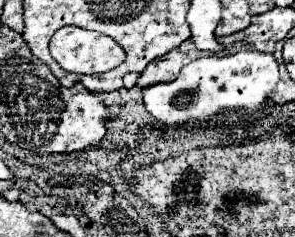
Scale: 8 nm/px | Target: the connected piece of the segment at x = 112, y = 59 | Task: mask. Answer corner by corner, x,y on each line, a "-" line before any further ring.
62,26
50,40
50,54
60,64
60,68
76,74
102,74
114,70
126,60
126,52
122,46
118,46
118,42
114,42
114,38
80,26

